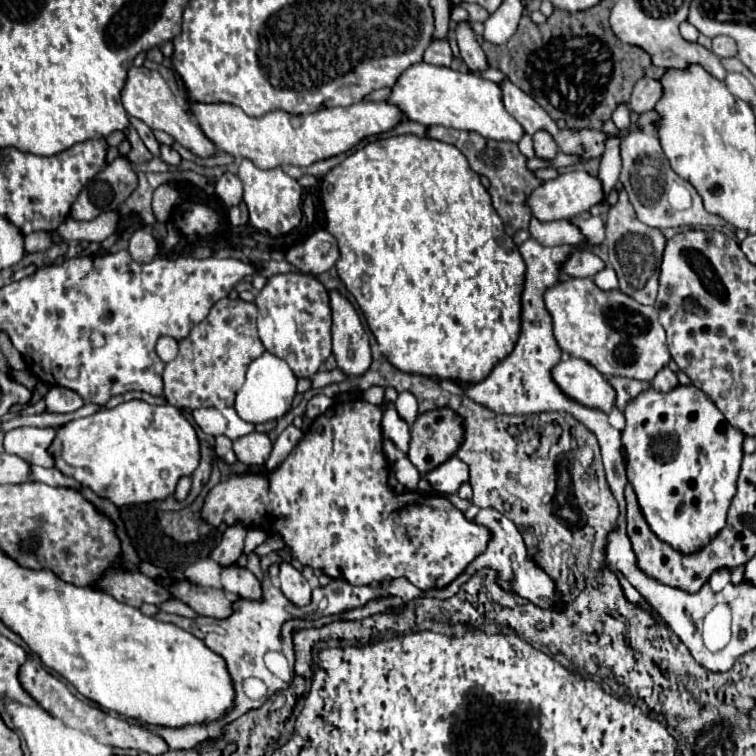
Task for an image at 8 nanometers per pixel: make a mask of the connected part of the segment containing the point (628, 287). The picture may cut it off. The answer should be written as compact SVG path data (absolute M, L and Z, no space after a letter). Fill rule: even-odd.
M619 190L619 200L609 208L607 216L607 248L609 248L609 262L619 278L619 288L639 304L655 304L657 296L657 278L661 268L661 258L665 250L667 238L661 230L645 226L637 220L635 210L625 194L625 190Z

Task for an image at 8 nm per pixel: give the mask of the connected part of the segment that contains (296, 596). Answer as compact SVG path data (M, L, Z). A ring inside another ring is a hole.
M289 562L279 564L279 588L285 598L297 606L305 606L311 600L311 586L303 578L299 570L295 570Z

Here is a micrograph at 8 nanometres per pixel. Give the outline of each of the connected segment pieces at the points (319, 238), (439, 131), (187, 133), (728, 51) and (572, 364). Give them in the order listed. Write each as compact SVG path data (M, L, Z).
M319 230L311 234L305 242L293 246L287 252L287 262L297 266L301 272L307 274L321 274L335 266L339 260L337 240L327 232Z
M429 126L427 132L429 138L447 142L457 146L469 160L471 168L477 174L487 176L490 181L488 192L492 199L492 205L495 206L497 214L501 216L503 224L505 224L505 232L509 236L513 236L517 230L523 230L529 226L531 220L531 210L527 206L527 198L529 194L541 186L543 180L539 180L529 168L527 168L527 158L519 152L515 142L495 142L495 140L487 140L477 132L465 132L465 130L455 130L455 128L445 128L445 126Z
M131 66L127 72L125 86L121 90L121 102L123 102L129 116L143 120L153 130L167 132L171 138L175 138L181 146L189 148L193 154L205 158L205 156L211 156L215 152L213 142L203 134L203 130L197 126L197 122L191 120L191 116L187 116L187 112L177 104L173 92L169 90L167 82L161 78L159 72L149 70L145 66L141 66L141 68Z
M717 36L713 38L713 48L711 48L719 58L729 58L729 56L737 56L737 46L735 40L729 36Z
M563 358L557 366L553 366L551 378L565 396L583 406L611 412L615 404L615 390L607 378L585 360Z

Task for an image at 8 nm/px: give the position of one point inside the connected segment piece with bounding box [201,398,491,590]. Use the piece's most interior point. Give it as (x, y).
(329, 501)

